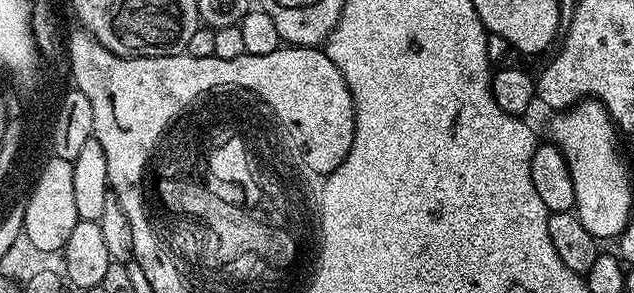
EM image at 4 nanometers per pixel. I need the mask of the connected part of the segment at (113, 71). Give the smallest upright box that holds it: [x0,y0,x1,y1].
[66,27,356,201]

